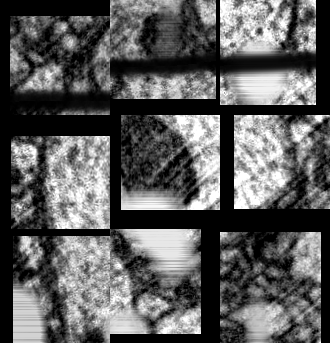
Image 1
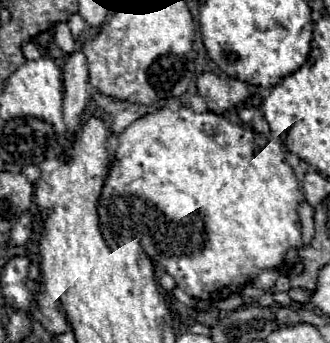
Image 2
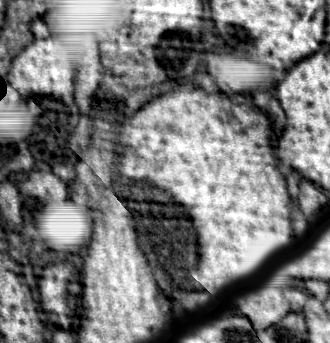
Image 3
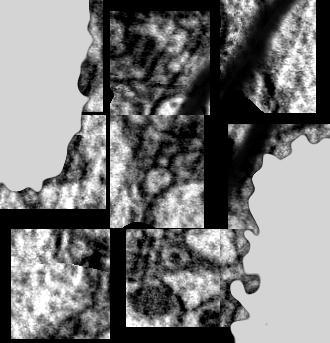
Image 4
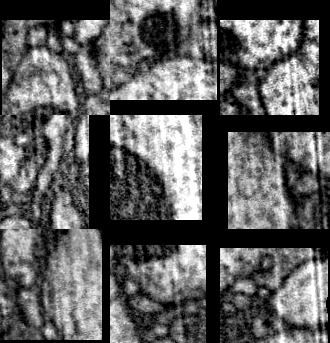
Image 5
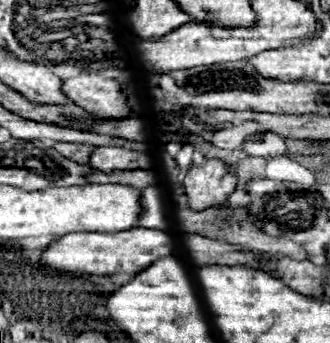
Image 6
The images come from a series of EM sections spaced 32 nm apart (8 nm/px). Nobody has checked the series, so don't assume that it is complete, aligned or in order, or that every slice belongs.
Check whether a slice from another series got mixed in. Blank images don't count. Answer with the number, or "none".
6

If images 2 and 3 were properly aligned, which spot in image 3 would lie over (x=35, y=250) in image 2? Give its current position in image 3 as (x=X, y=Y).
(x=75, y=262)

